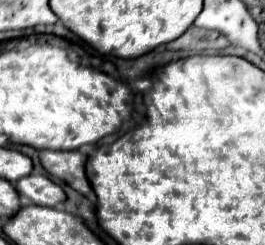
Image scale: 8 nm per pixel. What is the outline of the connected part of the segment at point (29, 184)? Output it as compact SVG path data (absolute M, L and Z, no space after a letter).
M28 175L16 183L16 191L20 191L20 199L24 203L44 205L44 207L62 207L66 199L64 191L52 183L46 175Z

